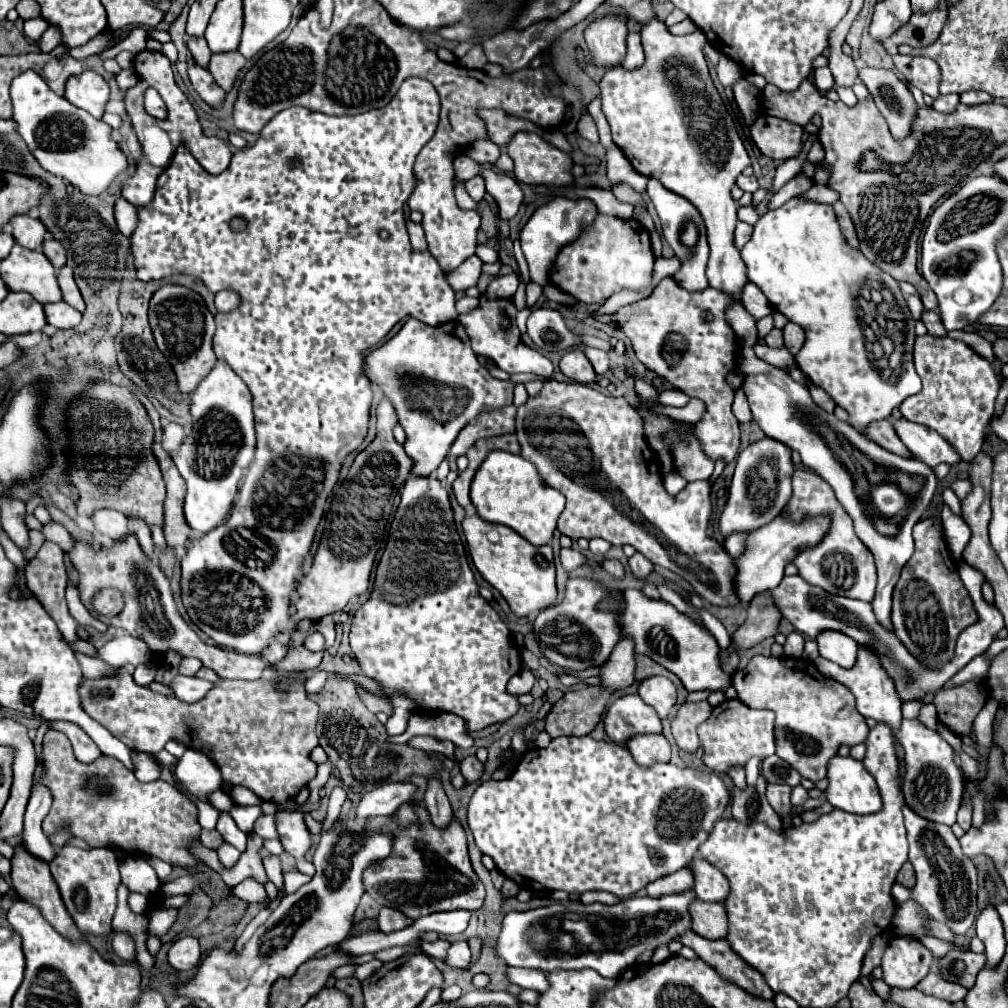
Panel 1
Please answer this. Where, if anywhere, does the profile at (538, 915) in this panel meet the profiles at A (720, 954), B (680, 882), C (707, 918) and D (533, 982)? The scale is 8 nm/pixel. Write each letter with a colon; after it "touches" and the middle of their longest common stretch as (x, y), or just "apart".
A: touches (682, 934)
B: touches (669, 894)
C: touches (689, 913)
D: touches (528, 968)

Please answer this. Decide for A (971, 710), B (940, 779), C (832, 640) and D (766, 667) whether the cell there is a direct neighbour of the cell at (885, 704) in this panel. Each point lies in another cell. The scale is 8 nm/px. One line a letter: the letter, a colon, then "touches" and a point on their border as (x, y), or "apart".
A: apart
B: touches (899, 726)
C: touches (839, 664)
D: touches (841, 684)

